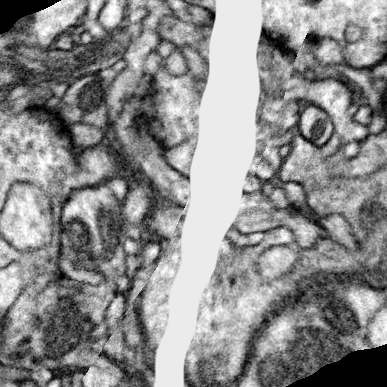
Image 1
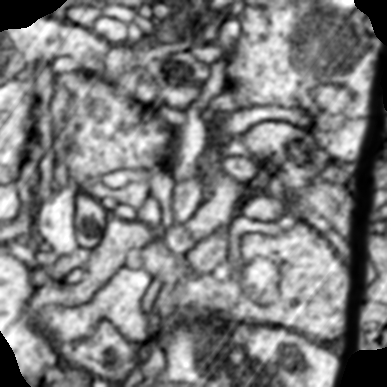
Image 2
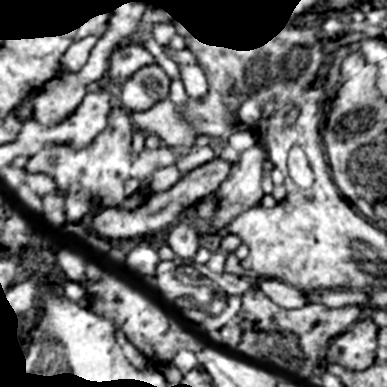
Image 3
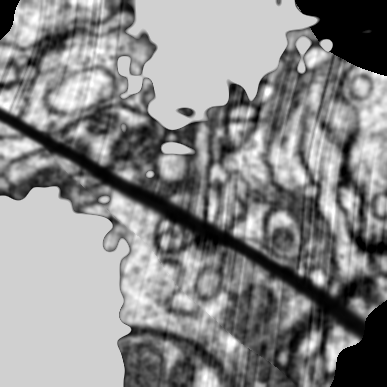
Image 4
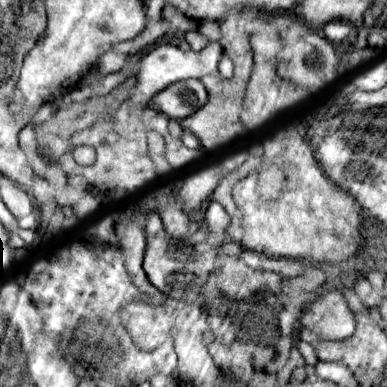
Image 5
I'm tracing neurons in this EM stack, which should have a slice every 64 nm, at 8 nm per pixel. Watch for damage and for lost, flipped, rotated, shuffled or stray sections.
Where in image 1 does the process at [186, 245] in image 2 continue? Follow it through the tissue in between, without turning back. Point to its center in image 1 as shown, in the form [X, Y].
[277, 197]

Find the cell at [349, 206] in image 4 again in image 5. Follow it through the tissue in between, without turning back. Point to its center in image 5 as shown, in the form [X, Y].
[113, 62]

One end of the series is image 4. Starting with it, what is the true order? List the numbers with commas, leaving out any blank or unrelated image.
4, 3, 1, 5, 2

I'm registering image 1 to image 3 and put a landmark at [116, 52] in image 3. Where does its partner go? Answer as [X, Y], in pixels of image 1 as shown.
[338, 85]

